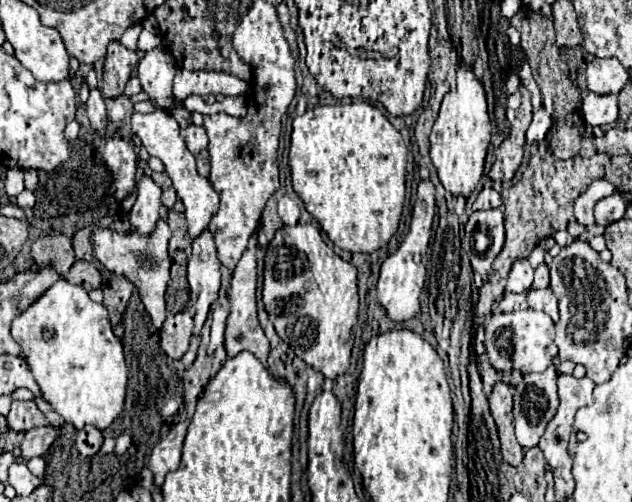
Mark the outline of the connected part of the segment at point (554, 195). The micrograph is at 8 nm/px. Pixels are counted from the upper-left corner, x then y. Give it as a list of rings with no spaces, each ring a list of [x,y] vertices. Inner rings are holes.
[[[546,142],[540,144],[538,154],[532,156],[528,168],[522,174],[520,184],[508,188],[502,192],[502,202],[504,202],[504,226],[506,226],[506,242],[502,252],[496,256],[496,262],[492,264],[494,270],[500,270],[494,278],[498,280],[488,280],[484,282],[482,296],[476,304],[476,320],[472,326],[472,336],[476,334],[476,328],[484,322],[484,318],[491,312],[493,303],[502,297],[504,290],[504,278],[512,266],[514,260],[518,258],[528,258],[530,252],[536,248],[536,244],[550,234],[556,234],[558,230],[566,230],[568,222],[574,220],[574,200],[594,182],[604,178],[604,166],[608,162],[606,154],[596,154],[592,158],[582,158],[576,156],[567,160],[556,159],[552,152],[548,150]],[[486,286],[498,286],[496,290],[486,288]]]

